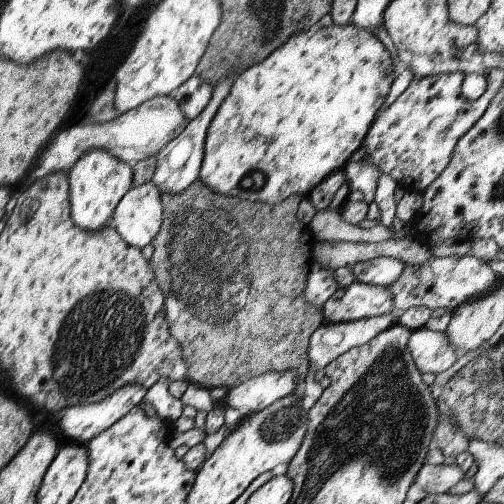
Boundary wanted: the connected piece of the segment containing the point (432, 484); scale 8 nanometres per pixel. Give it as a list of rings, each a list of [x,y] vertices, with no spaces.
[[[425,462],[416,476],[414,484],[426,494],[446,493],[450,488],[464,480],[466,471],[459,465],[430,464]]]

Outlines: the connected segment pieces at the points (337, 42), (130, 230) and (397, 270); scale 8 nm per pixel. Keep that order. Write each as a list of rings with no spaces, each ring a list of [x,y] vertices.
[[[352,23],[346,24],[346,26],[333,24],[328,28],[315,26],[306,32],[293,34],[288,42],[278,46],[268,58],[237,75],[228,96],[218,106],[218,112],[214,114],[214,118],[208,126],[204,158],[199,174],[200,182],[204,186],[208,186],[210,190],[214,190],[216,194],[232,196],[232,198],[248,201],[250,204],[262,204],[269,207],[288,200],[294,194],[301,195],[303,198],[308,197],[309,193],[330,174],[344,169],[352,155],[363,146],[372,123],[377,118],[376,113],[386,102],[386,97],[395,81],[394,77],[392,58],[390,58],[390,52],[384,47],[384,44],[374,34],[370,34],[370,32],[366,32]]]
[[[151,182],[133,186],[114,212],[111,226],[131,246],[142,250],[160,232],[164,218],[161,193]]]
[[[377,257],[351,267],[354,278],[360,283],[388,287],[396,282],[407,264],[398,258]]]

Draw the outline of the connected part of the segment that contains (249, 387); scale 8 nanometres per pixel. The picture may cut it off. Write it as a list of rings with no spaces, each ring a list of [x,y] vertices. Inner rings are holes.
[[[268,372],[228,388],[222,402],[241,412],[260,412],[296,392],[296,372]]]

